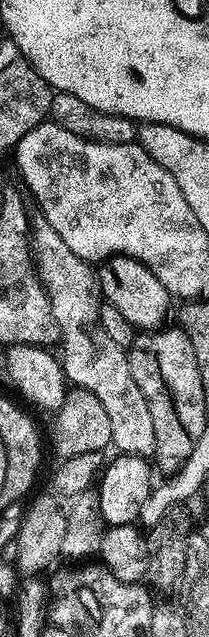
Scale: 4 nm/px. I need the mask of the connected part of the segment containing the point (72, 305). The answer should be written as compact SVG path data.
M45 220L36 222L33 233L35 240L35 271L39 276L45 296L49 299L49 308L53 321L61 328L61 333L65 336L65 357L63 353L63 364L65 366L65 376L76 388L91 391L99 403L103 403L103 408L107 410L107 419L111 419L111 439L113 440L112 448L118 454L130 453L133 457L152 458L156 454L155 447L155 423L151 423L151 411L147 407L147 399L135 383L131 375L131 367L125 369L127 361L121 361L121 354L117 349L113 349L113 342L107 339L107 335L101 337L97 333L97 327L101 324L101 306L103 298L101 295L101 284L97 282L96 268L90 262L79 259L63 239L59 239L59 231L51 227L51 223Z

